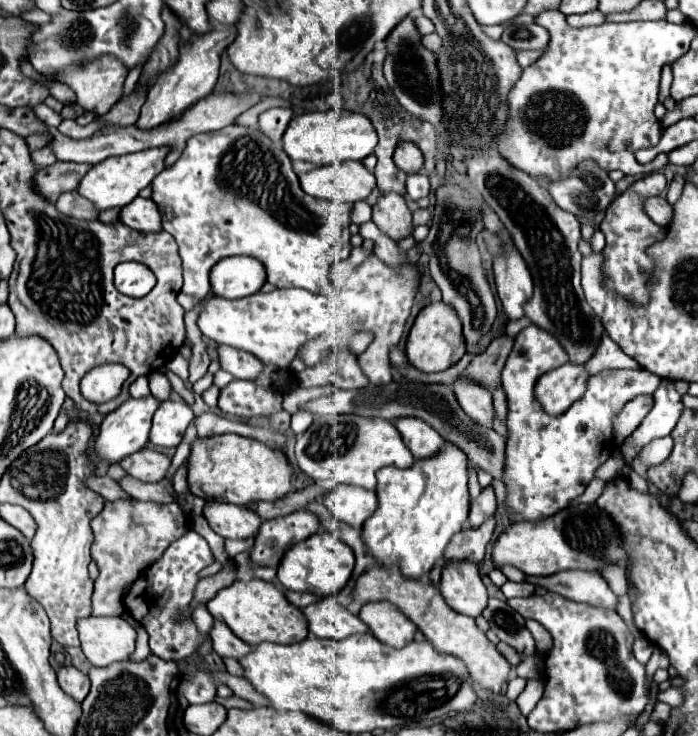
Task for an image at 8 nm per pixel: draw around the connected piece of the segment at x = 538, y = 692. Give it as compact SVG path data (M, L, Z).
M528 680L524 692L515 701L520 712L524 716L528 716L534 710L534 706L538 704L538 700L542 698L542 694L544 694L544 682L542 680Z

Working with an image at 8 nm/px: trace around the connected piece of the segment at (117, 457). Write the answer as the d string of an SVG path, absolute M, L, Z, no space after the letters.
M154 396L148 398L130 398L128 404L122 404L116 412L110 412L98 430L98 436L90 448L90 456L96 462L106 462L106 464L118 464L124 458L128 458L130 454L142 450L148 440L150 440L150 428L152 428L152 416L156 412L156 408L160 406L160 402Z

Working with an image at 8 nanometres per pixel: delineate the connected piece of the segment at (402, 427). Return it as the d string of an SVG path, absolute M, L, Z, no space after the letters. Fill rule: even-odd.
M418 418L396 420L396 428L402 432L402 438L406 440L410 452L414 452L416 460L432 458L446 446L446 440L424 420Z

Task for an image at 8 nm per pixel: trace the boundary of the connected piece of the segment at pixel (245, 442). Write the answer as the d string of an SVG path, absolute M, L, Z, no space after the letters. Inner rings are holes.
M224 434L194 440L188 458L188 486L200 498L244 506L260 500L274 502L290 494L294 490L294 472L288 458L268 444L238 434Z

